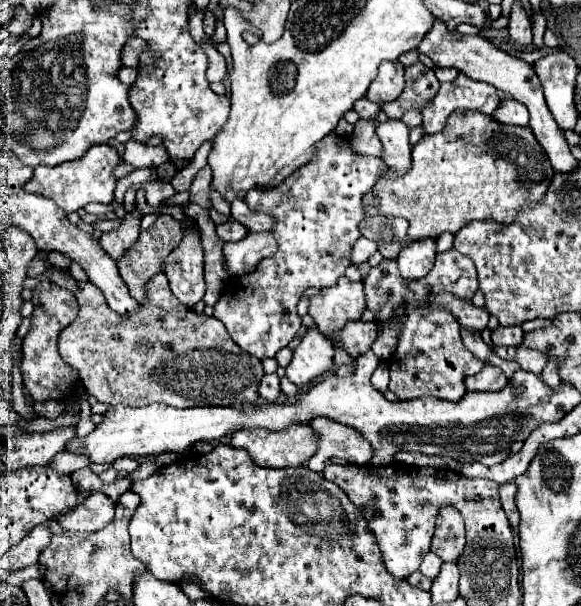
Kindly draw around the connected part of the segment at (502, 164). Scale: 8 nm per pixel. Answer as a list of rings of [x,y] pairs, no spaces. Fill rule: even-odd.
[[[454,111],[448,117],[448,125],[436,133],[436,135],[424,135],[416,145],[414,145],[414,163],[412,167],[406,171],[406,175],[394,175],[390,171],[390,175],[384,175],[382,179],[378,179],[378,183],[364,195],[364,203],[366,203],[366,217],[374,217],[374,215],[384,215],[384,217],[404,217],[410,227],[408,227],[408,239],[410,243],[420,241],[420,239],[436,239],[438,235],[442,235],[444,231],[450,233],[458,233],[462,227],[466,227],[466,223],[472,221],[488,221],[494,219],[500,225],[508,225],[514,221],[514,215],[520,211],[522,205],[526,203],[536,203],[538,199],[542,199],[542,195],[546,193],[546,187],[550,185],[550,175],[554,175],[554,169],[550,167],[550,161],[546,159],[546,153],[542,151],[542,147],[538,145],[538,141],[534,139],[530,127],[514,127],[514,125],[502,125],[492,117],[486,117],[482,113],[472,113],[472,111]]]

